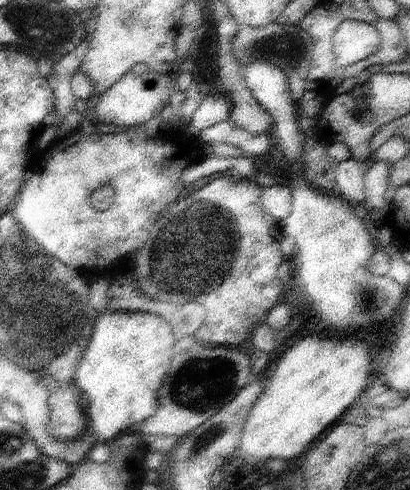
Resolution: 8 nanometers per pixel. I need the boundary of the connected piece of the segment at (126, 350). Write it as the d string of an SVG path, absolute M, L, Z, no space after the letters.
M108 308L98 314L90 346L74 376L82 396L88 398L88 418L98 444L106 444L118 438L118 434L128 434L158 410L158 388L176 354L174 344L172 328L156 314L130 310L110 312Z

